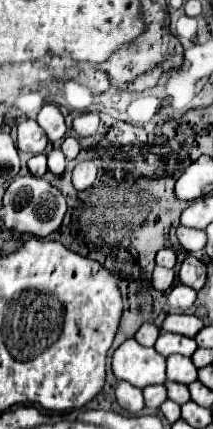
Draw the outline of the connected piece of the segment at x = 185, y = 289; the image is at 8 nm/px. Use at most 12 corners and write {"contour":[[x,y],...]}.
{"contour":[[184,284],[168,292],[168,304],[186,310],[196,302],[196,290]]}

